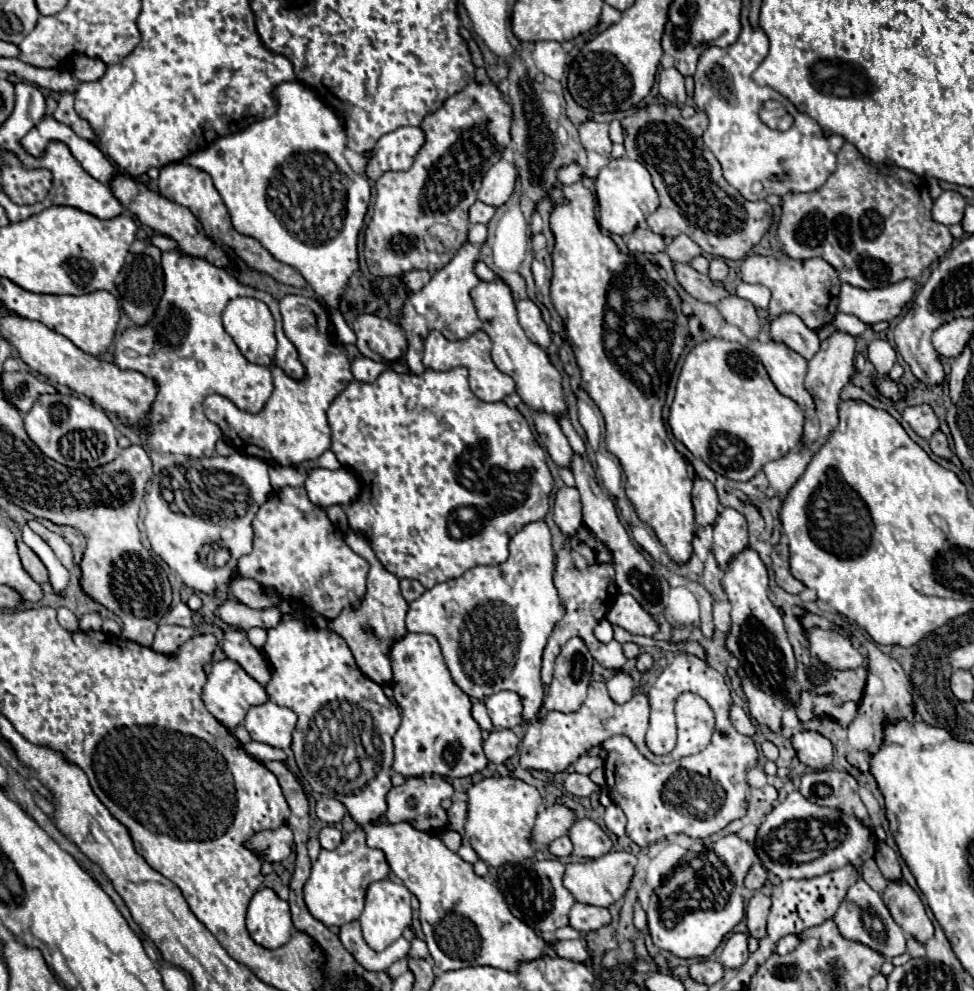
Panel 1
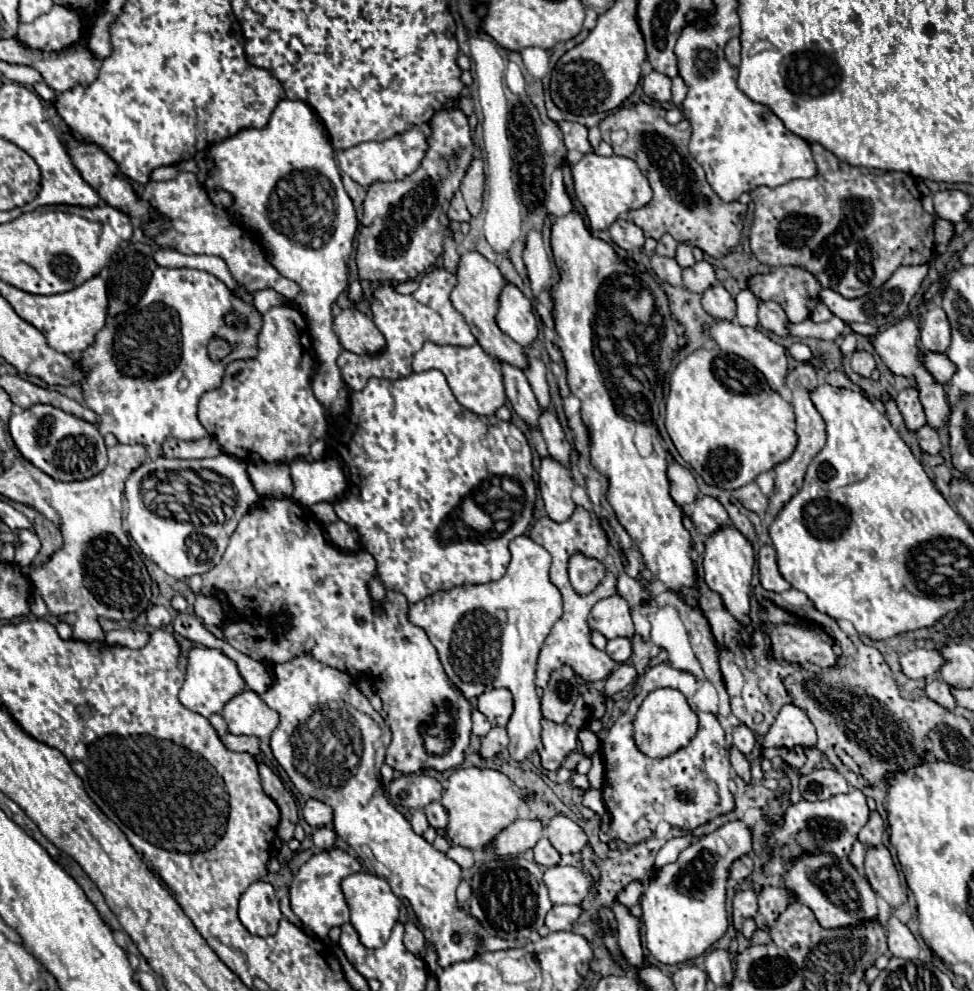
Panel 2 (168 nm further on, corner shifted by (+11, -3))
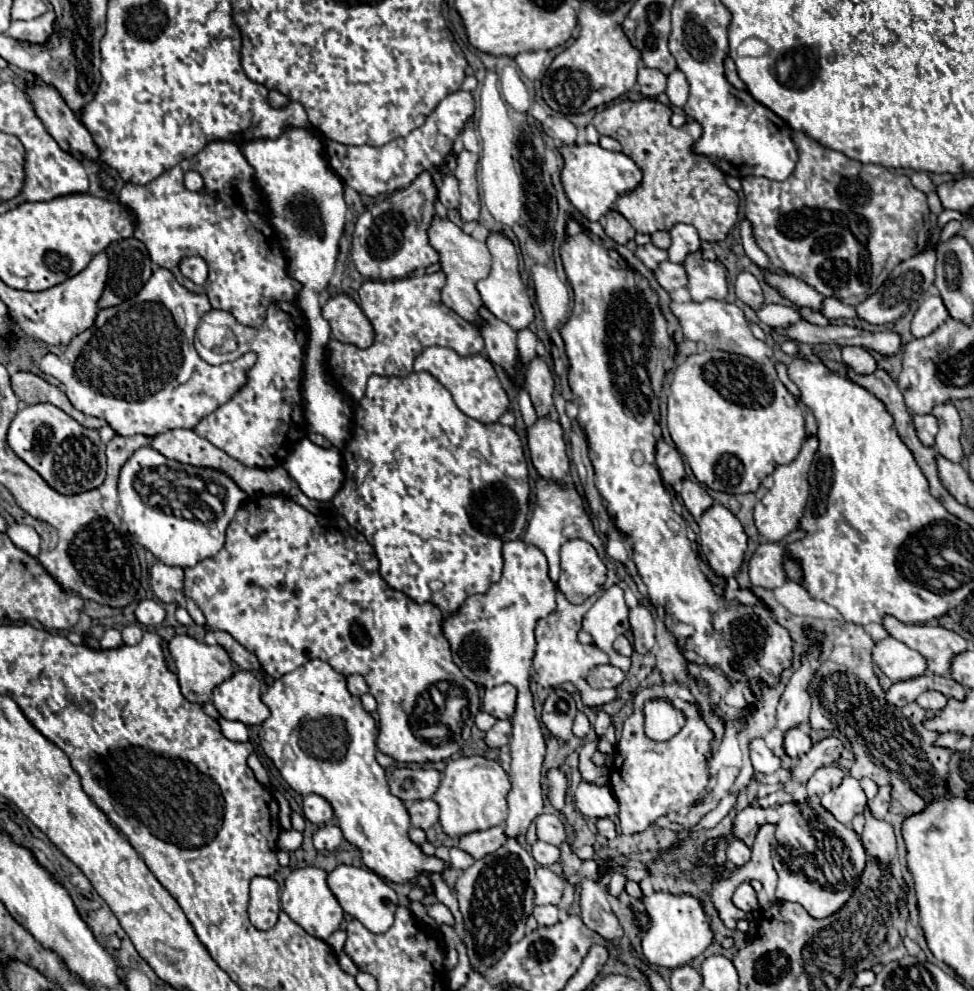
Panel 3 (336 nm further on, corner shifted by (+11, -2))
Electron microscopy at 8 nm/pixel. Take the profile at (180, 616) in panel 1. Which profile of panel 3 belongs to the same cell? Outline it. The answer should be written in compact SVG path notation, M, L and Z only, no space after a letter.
M143 599L137 603L135 617L139 623L143 623L147 627L155 627L165 619L165 609L161 603L157 603L153 599Z

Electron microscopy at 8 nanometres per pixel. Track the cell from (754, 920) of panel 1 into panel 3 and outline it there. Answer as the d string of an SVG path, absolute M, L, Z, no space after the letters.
M741 883L735 893L733 893L733 903L735 907L739 907L741 911L755 911L759 909L759 903L757 903L757 893L755 889L751 887L751 883Z

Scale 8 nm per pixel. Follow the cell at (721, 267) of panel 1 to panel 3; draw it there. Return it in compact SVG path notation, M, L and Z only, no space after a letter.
M671 261L659 263L659 267L657 267L657 271L653 271L653 275L655 275L657 283L669 293L673 293L675 289L687 285L685 269L681 265L677 265L677 263L671 263Z

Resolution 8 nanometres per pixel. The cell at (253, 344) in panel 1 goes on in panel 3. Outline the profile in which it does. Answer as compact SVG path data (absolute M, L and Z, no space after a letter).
M271 303L261 327L245 327L237 323L231 313L217 309L205 313L203 321L211 325L229 325L239 343L237 351L233 353L255 351L257 363L247 373L245 387L235 397L231 397L229 403L201 419L199 427L195 427L193 431L245 467L281 465L293 445L307 435L301 409L301 371L307 343L307 339L303 339L303 333L307 333L307 327L301 309L295 303Z

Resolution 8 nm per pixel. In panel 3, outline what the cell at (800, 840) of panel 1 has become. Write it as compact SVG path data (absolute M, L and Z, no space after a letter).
M845 775L841 785L835 787L833 791L825 793L821 797L821 801L823 801L823 807L827 811L831 811L841 823L851 825L851 819L855 817L855 813L863 813L867 797L865 797L859 781L851 775Z

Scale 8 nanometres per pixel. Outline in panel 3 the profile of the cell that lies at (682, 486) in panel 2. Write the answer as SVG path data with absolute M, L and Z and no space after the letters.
M663 439L657 441L655 461L657 461L661 477L665 477L663 479L665 483L673 485L673 483L685 479L685 467L683 467L683 459L681 459L679 451L673 445L667 445Z

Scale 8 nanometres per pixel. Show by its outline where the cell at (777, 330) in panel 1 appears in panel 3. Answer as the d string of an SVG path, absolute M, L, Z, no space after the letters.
M739 273L735 281L735 293L737 297L747 303L751 309L761 309L763 307L763 293L759 281L751 273Z

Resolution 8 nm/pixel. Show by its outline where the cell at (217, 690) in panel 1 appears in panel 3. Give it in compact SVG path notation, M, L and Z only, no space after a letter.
M175 635L171 641L169 641L169 653L175 661L175 667L177 667L177 677L179 677L179 685L181 685L181 693L193 701L193 703L205 703L211 699L211 693L213 689L229 679L235 671L235 665L233 661L229 659L227 651L219 645L207 645L207 643L201 643L189 635Z

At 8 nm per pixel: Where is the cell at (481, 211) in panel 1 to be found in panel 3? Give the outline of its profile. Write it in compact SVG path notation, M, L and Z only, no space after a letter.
M445 173L445 177L443 177L443 181L439 185L439 201L447 209L459 207L459 187L457 187L457 179L453 173Z

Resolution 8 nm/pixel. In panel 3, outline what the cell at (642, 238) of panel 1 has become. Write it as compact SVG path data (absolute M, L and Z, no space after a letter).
M609 211L609 215L603 217L603 229L613 241L617 241L621 245L625 245L627 241L631 241L635 237L635 231L629 225L629 221L617 211Z

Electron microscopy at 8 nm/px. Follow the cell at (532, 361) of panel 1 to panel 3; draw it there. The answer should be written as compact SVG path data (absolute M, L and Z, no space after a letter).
M439 215L433 217L433 223L427 231L429 235L429 245L439 253L439 263L441 263L441 271L445 273L447 281L445 287L441 289L441 301L453 309L457 315L461 315L465 321L477 325L479 323L479 307L483 305L479 291L475 289L475 283L479 279L485 279L491 271L491 255L485 243L473 239L471 235L463 233L455 223L451 223L449 219L443 219Z

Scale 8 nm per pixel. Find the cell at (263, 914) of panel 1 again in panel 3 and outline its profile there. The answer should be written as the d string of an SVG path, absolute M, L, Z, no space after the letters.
M253 877L249 919L257 929L271 929L279 915L279 885L271 877Z

